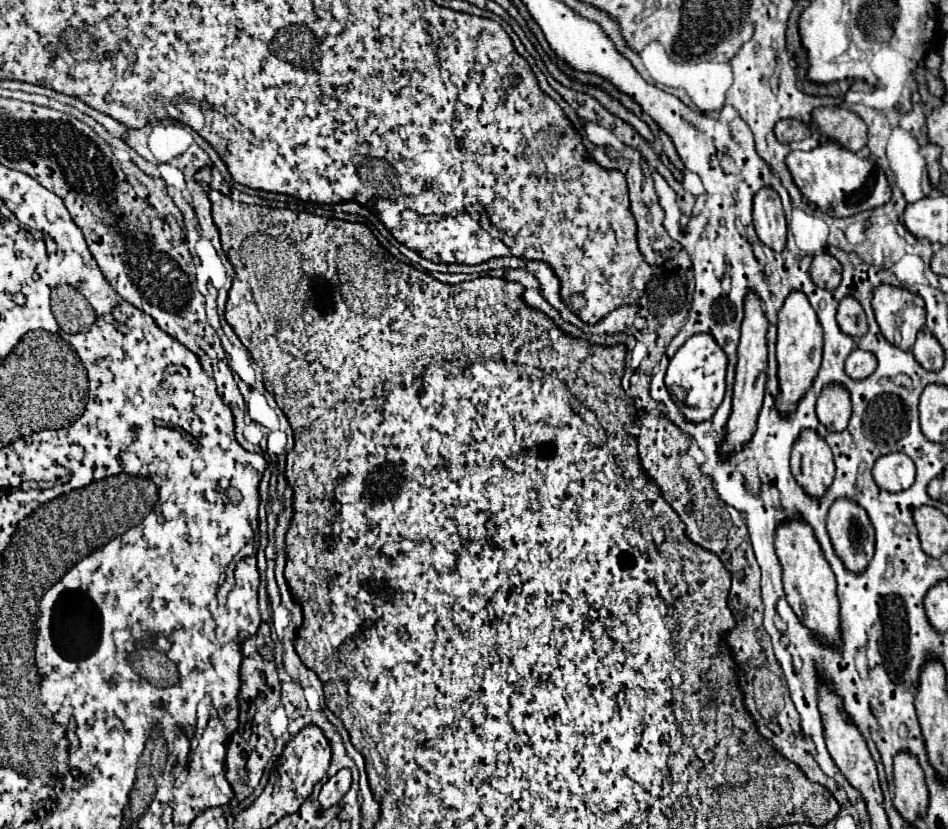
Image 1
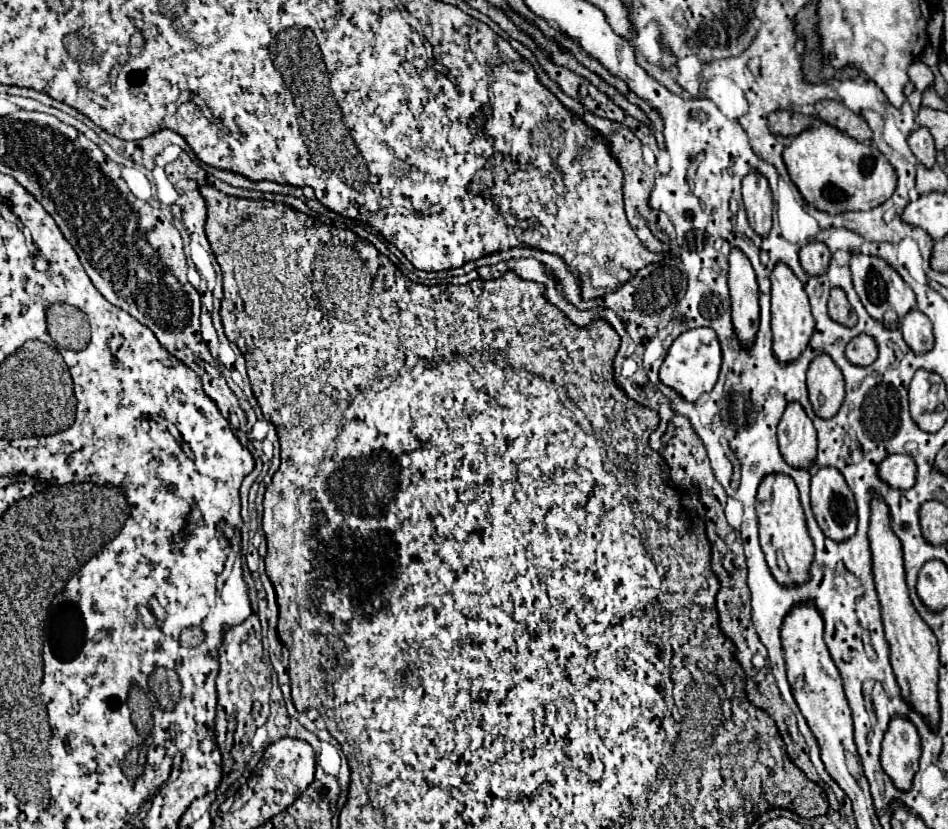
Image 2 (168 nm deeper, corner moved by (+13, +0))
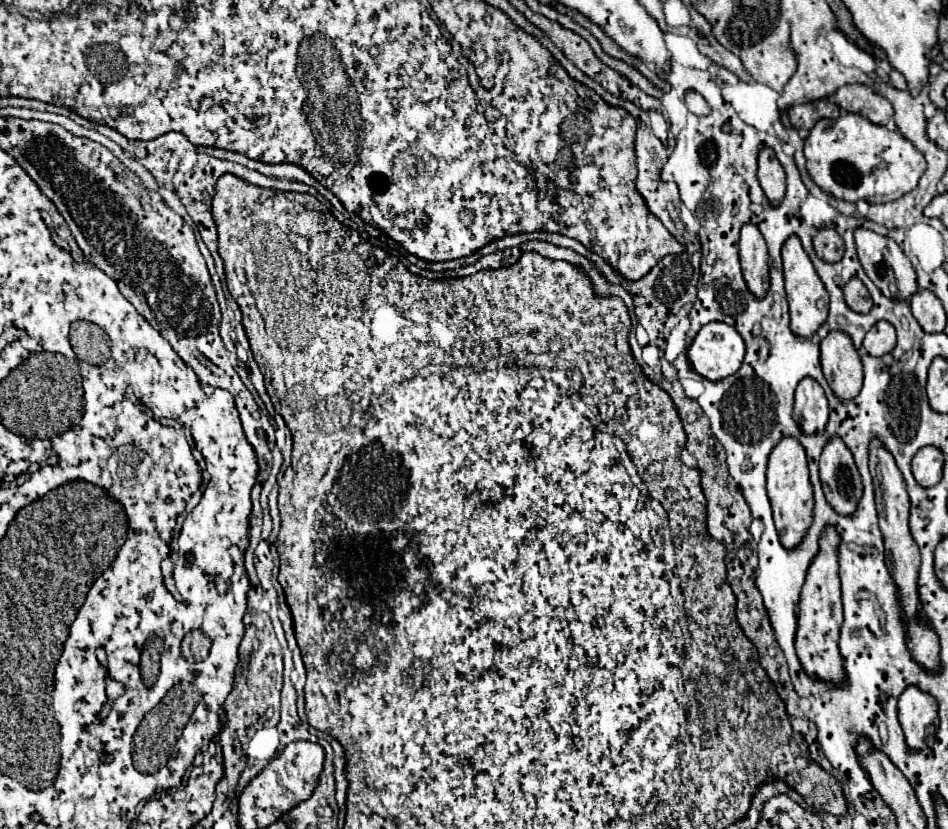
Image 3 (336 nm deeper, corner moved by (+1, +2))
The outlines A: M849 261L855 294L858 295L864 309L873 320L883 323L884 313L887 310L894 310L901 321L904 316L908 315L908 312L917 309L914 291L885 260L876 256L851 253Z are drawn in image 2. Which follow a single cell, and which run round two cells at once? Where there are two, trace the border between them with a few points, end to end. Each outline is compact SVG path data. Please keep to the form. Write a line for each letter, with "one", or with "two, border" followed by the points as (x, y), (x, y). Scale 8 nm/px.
A: one

